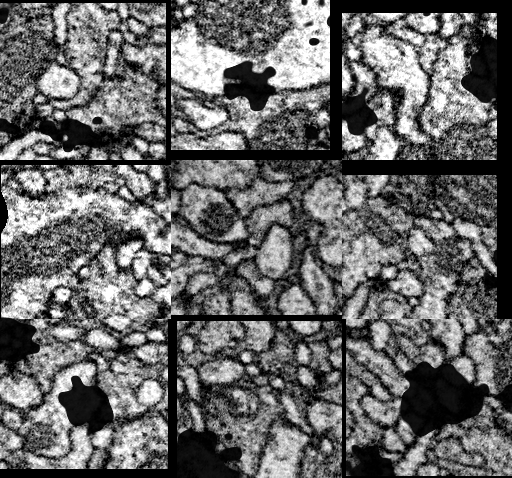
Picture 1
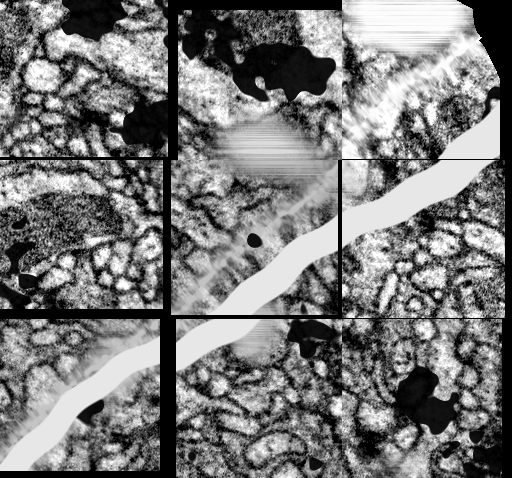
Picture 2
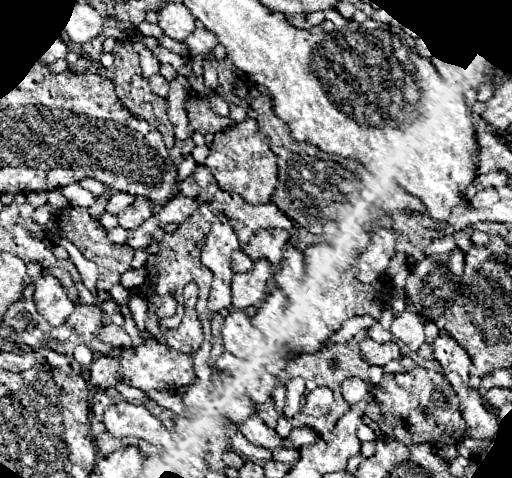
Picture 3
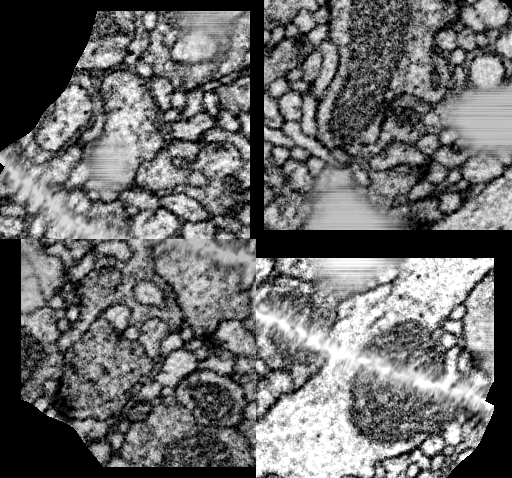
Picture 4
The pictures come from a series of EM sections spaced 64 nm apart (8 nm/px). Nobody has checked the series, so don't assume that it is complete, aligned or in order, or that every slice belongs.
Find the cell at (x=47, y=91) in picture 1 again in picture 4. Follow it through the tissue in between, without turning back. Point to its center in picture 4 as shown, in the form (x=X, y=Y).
(x=479, y=168)

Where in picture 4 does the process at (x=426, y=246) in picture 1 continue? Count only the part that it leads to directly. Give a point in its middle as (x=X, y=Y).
(x=180, y=362)

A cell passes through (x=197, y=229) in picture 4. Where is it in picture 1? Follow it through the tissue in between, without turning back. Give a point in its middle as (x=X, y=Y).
(x=274, y=258)

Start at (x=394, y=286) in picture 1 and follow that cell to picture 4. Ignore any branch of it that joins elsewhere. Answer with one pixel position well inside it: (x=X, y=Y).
(x=153, y=332)

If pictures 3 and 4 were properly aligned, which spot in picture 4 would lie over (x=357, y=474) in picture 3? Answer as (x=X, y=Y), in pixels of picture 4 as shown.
(x=35, y=310)

